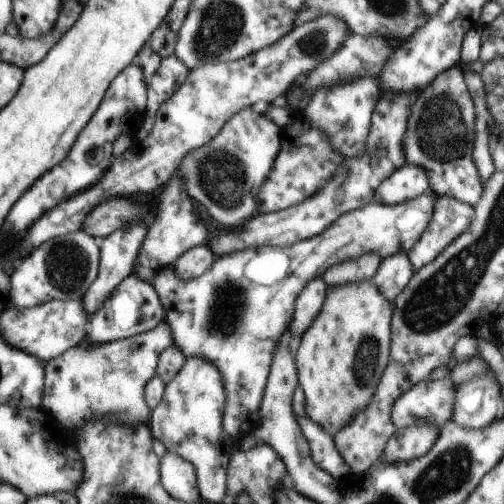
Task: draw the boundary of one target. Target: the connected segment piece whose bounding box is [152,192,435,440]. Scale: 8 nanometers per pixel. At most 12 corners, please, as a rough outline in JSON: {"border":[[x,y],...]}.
{"border":[[428,192],[372,202],[289,247],[152,286],[174,346],[228,376],[228,436],[260,422],[273,354],[308,281],[409,250]]}

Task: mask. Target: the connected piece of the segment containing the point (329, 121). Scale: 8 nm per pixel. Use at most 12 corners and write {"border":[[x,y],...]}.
{"border":[[378,80],[318,87],[301,111],[333,149],[359,157]]}

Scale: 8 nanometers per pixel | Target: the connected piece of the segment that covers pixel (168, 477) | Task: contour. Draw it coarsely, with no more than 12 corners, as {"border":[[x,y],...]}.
{"border":[[173,452],[162,460],[163,487],[176,500],[200,503],[198,473]]}

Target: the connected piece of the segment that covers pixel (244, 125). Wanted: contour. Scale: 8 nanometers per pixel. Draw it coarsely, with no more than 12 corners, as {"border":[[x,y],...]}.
{"border":[[248,107],[179,164],[216,222],[259,212],[280,127]]}

